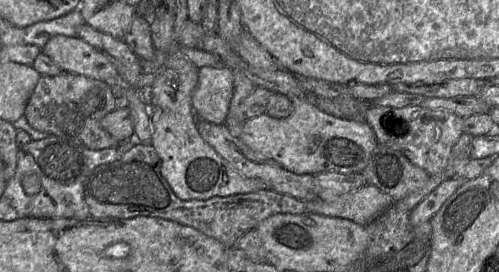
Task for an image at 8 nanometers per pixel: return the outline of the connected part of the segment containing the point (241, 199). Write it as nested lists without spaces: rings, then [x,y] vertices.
[[[121,143],[121,155],[111,163],[98,166],[88,177],[84,186],[84,200],[89,208],[89,217],[95,219],[129,219],[138,216],[156,217],[175,221],[190,226],[201,233],[220,241],[226,248],[236,246],[238,239],[246,232],[255,229],[266,218],[279,213],[303,214],[308,212],[309,200],[296,199],[290,195],[263,189],[251,193],[215,196],[207,200],[182,200],[173,192],[172,188],[160,171],[161,160],[156,150],[150,144]]]

